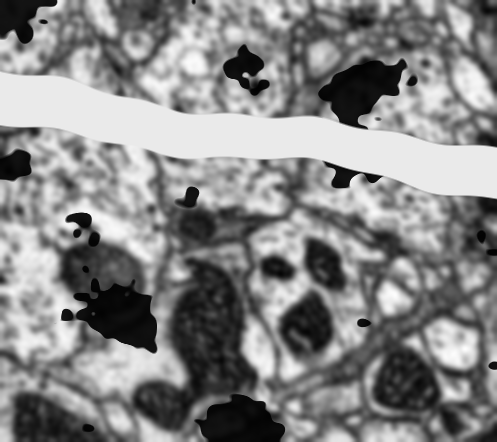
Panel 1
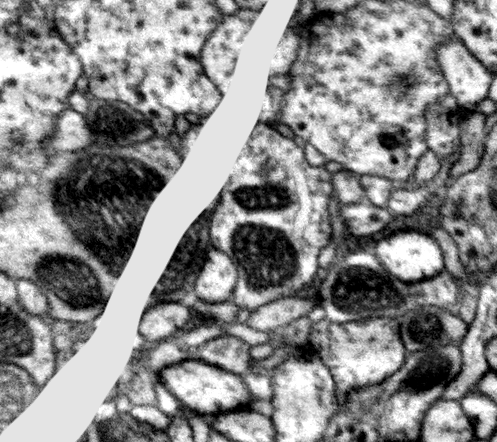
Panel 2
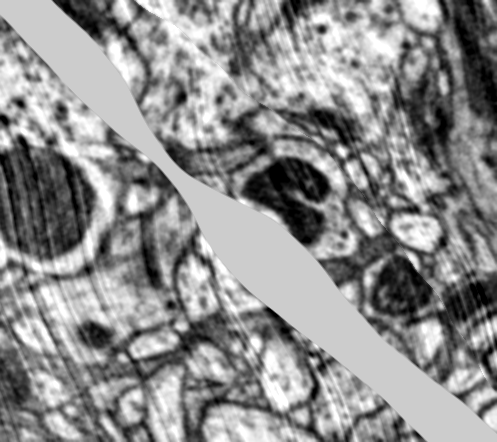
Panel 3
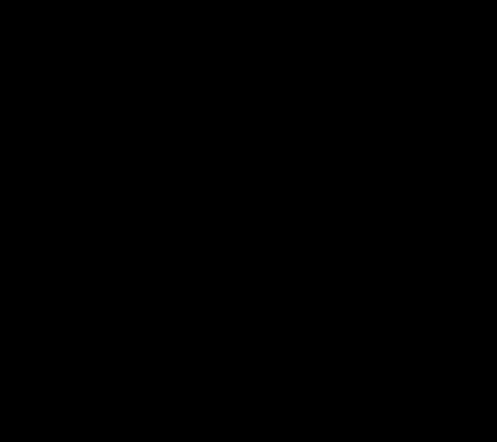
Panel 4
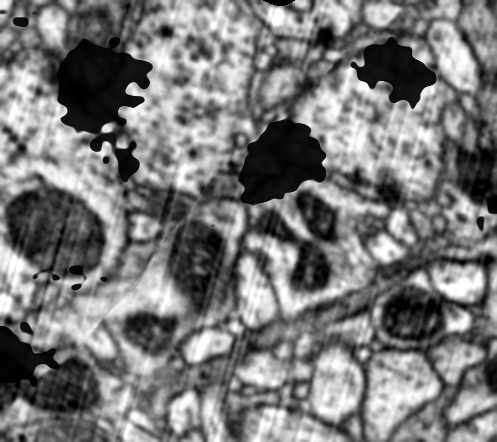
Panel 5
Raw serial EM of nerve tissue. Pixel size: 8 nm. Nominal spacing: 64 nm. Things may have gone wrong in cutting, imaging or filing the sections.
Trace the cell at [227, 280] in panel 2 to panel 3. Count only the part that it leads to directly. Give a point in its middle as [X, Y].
[195, 277]

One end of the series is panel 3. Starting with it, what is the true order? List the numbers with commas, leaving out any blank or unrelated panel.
3, 5, 1, 2

